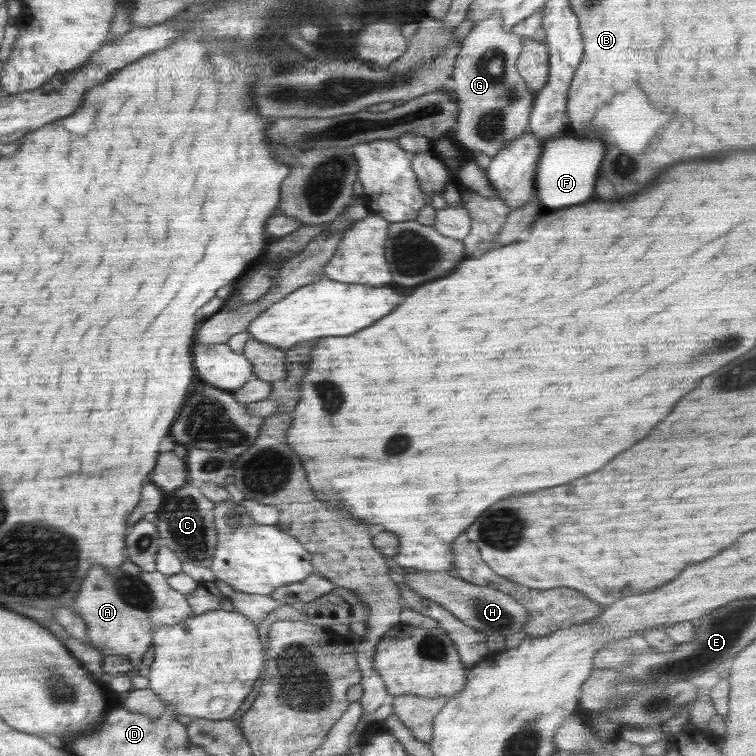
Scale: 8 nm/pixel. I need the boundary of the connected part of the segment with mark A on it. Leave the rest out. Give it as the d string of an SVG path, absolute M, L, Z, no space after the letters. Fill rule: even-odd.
M130 559L116 570L106 572L104 566L94 564L82 580L80 592L71 608L83 618L88 643L99 648L103 656L125 655L134 668L138 668L143 655L153 642L152 633L162 626L175 626L194 614L186 595L172 588L166 575L158 571L145 571Z

